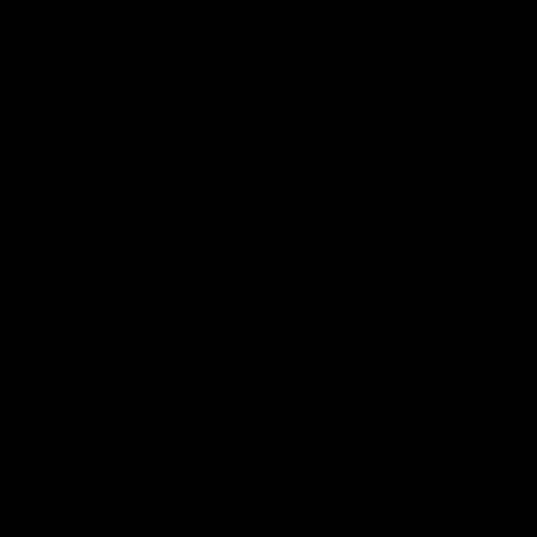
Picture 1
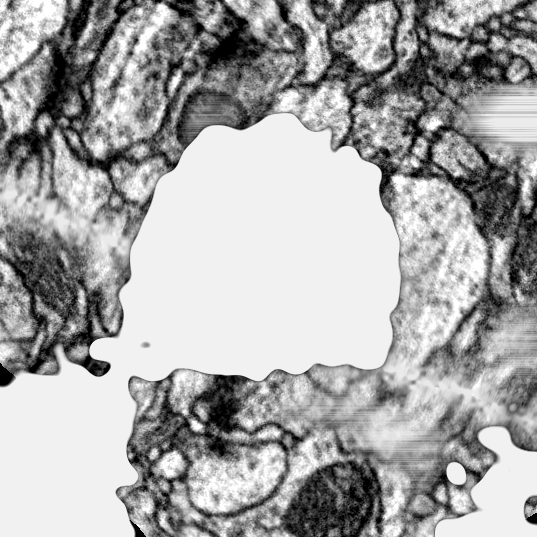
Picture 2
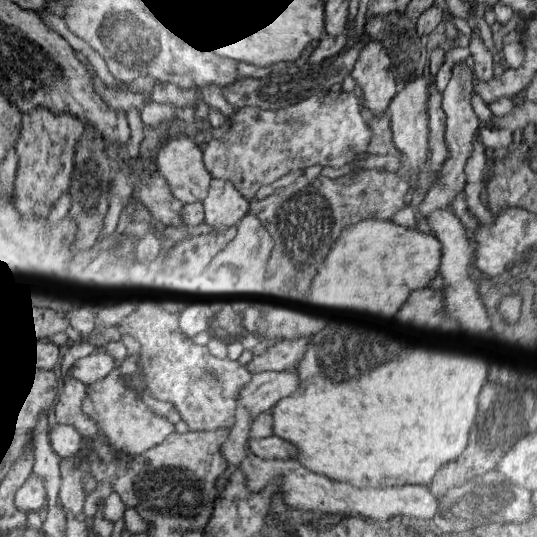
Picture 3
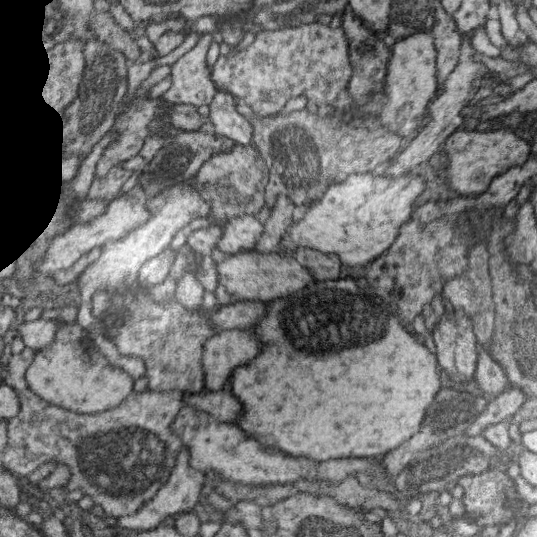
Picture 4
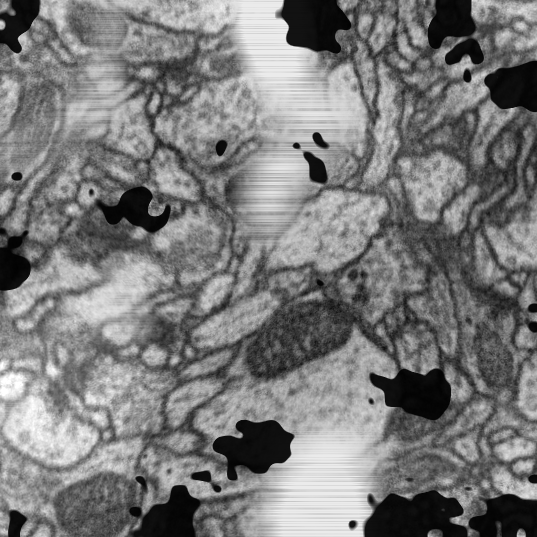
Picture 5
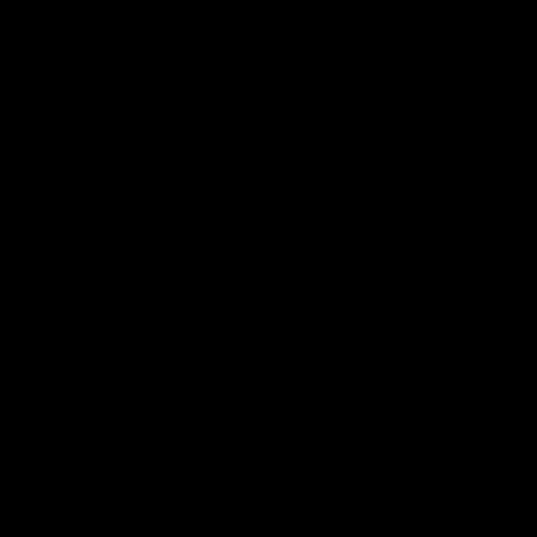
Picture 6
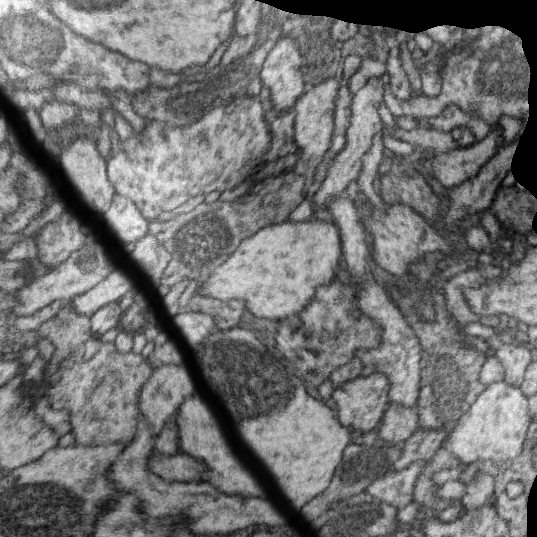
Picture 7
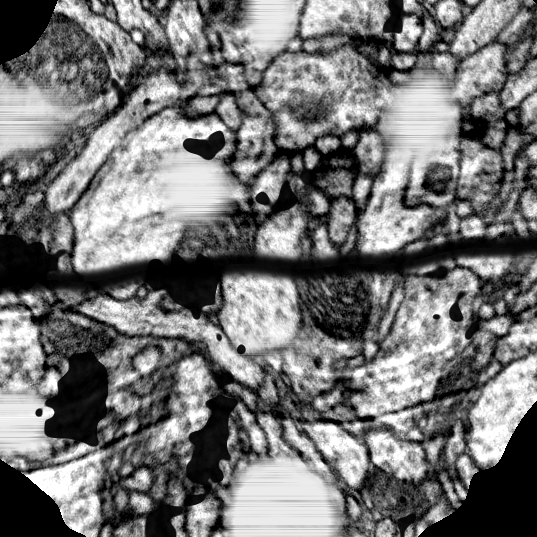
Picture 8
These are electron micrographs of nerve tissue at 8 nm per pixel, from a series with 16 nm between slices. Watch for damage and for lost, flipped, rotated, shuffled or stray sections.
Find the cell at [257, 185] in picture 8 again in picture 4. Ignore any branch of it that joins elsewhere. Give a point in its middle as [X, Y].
[242, 316]

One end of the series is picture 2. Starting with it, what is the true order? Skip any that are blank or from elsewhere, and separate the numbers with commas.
2, 4, 5, 7, 3, 8

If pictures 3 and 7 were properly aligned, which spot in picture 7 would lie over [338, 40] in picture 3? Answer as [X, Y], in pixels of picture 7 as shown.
[248, 40]

